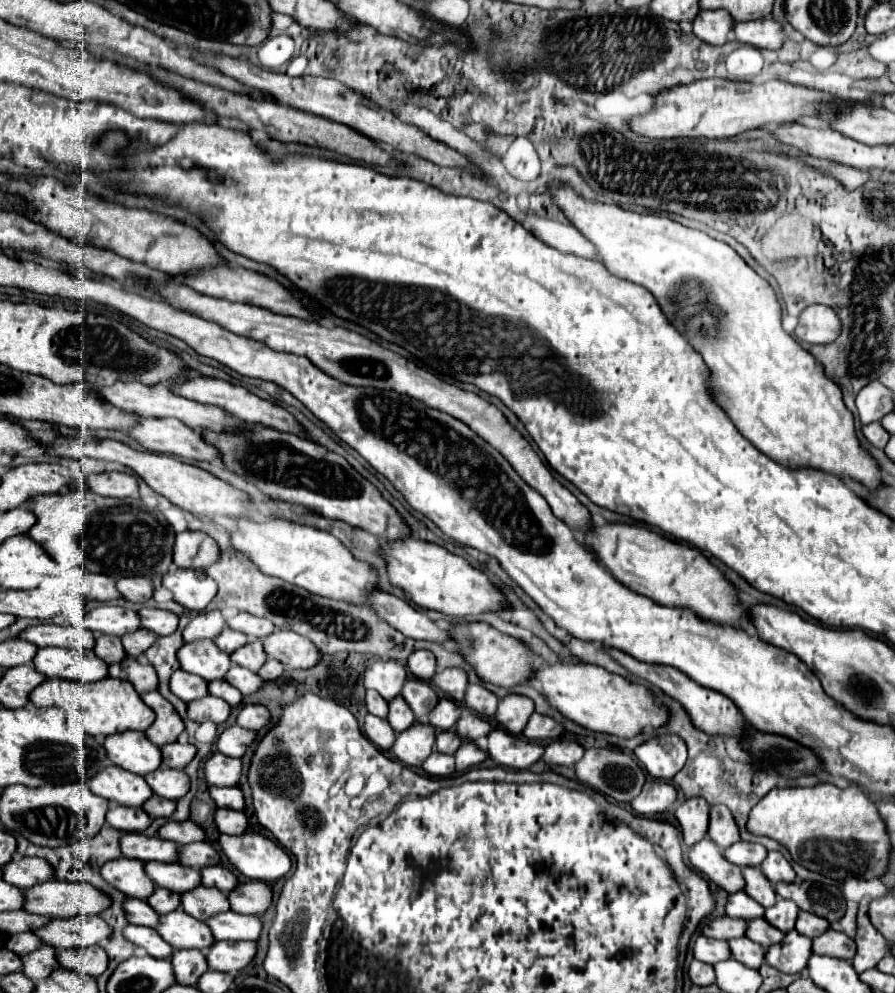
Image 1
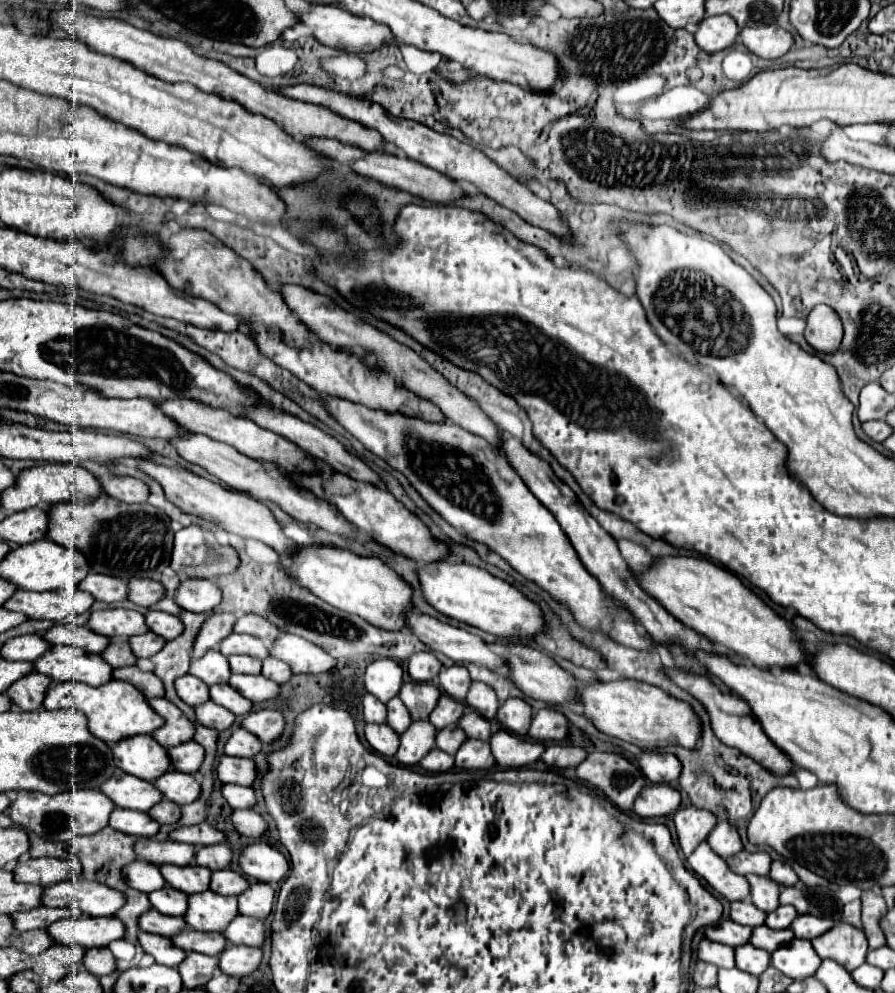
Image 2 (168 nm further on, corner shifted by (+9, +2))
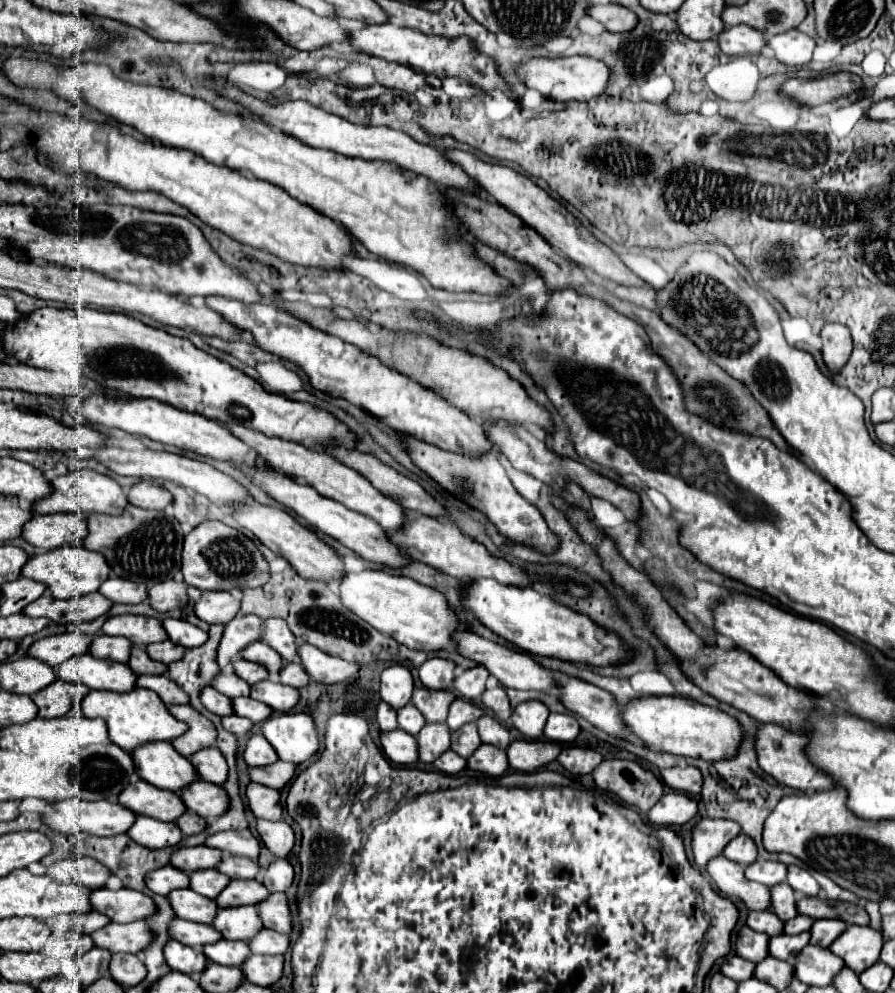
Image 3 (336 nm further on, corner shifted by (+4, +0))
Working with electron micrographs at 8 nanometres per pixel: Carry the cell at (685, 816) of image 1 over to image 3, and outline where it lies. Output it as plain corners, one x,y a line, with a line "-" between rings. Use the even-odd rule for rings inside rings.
699,819
691,831
691,847
693,859
701,873
705,873
705,861
709,857
717,857
725,845
741,831
741,827
727,819

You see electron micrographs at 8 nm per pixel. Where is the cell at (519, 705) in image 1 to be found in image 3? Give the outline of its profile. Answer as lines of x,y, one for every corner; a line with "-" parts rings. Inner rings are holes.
523,701
511,713
511,723
529,739
539,739
545,727
549,709
541,701

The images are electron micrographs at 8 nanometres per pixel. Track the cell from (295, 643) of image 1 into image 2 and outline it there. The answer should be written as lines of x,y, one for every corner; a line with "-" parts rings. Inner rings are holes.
280,633
274,647
270,649
270,655
282,659
292,667
294,673
326,673
336,667
336,659
330,657
320,647
308,643
306,639
292,635
292,633

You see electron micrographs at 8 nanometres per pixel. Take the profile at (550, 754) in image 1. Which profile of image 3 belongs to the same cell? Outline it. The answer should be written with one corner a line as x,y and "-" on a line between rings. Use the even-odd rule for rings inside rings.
565,747
557,761
563,765
563,769
567,769
573,775
585,775
591,773
601,761
603,757
593,751
593,749
581,749
581,747

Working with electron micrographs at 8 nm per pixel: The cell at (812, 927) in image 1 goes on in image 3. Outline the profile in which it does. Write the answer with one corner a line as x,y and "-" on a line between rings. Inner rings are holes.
815,921
811,927
811,945
821,945
821,947
829,947
829,941
833,941
833,937
837,937
837,933
845,931
845,921

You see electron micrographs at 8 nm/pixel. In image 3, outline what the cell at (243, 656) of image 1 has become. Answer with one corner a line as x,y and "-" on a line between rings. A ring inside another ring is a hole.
237,659
233,663
233,669
235,673
245,679
249,685
257,683
257,681
265,681
269,679
269,671
265,667
261,667
259,663
251,663
251,661
245,661
245,659

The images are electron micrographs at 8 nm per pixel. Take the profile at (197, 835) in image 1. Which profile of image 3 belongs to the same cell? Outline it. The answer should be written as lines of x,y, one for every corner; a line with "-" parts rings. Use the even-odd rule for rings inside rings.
231,829
219,831
205,839
207,847
215,847
223,853
233,853
249,859
257,859
259,855
259,841
249,829

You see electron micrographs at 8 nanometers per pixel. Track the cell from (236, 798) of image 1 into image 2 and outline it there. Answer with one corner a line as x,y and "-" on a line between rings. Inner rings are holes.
230,783
222,787
222,795
230,803
232,809
252,809
256,805
256,795
252,787

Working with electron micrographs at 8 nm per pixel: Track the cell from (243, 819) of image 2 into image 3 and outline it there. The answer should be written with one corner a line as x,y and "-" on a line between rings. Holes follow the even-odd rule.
257,819
257,833
261,835
267,849
281,859
285,859
289,855
293,843
295,843
293,829
285,821

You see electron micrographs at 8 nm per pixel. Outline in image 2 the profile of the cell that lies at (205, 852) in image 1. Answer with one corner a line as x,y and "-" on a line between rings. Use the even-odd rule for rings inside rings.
208,845
208,847
200,847
196,851
194,863
196,865
202,865
202,867
208,867
212,871
226,869
232,863
232,849
228,845

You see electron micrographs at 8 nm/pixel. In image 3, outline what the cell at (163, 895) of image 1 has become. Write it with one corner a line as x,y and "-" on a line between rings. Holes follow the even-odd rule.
175,889
169,893
169,903
177,917
197,923
213,921
213,913
217,911
217,903
193,893
191,889

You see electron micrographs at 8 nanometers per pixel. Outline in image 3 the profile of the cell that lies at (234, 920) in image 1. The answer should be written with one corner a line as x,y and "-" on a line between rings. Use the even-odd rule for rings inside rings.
261,929
255,937
247,941
251,953
267,953
267,955
277,955
285,953
289,947
289,937
281,935
273,929

